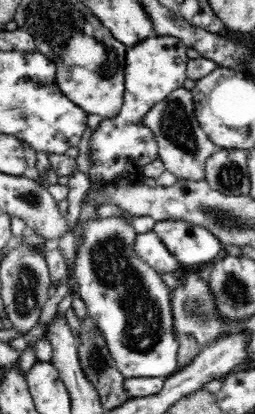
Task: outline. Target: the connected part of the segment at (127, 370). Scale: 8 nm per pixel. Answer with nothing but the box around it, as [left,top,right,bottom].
[75,217,179,377]

